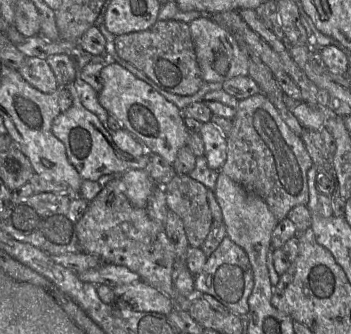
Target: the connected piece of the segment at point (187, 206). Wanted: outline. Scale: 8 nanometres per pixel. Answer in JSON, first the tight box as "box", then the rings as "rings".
{"box":[163,175,213,248],"rings":[[[175,175],[163,186],[170,211],[183,221],[189,245],[200,248],[213,223],[208,189],[190,175]]]}

